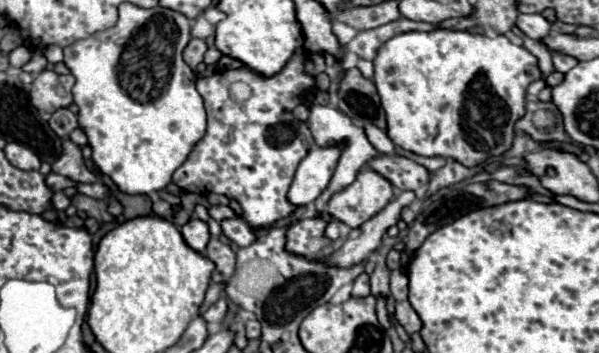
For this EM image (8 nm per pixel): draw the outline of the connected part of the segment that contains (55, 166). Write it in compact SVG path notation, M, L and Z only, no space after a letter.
M64 139L62 153L52 163L52 171L68 177L72 181L78 181L78 183L94 183L96 181L96 175L84 165L82 149L76 147L76 143L72 143L70 139Z

